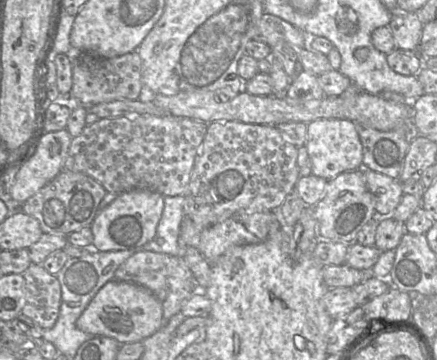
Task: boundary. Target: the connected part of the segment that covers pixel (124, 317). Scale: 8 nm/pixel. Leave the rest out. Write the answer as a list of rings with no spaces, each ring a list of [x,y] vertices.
[[[112,279],[94,296],[76,321],[78,329],[95,336],[106,336],[120,344],[142,342],[162,327],[163,309],[156,296],[143,286]]]

